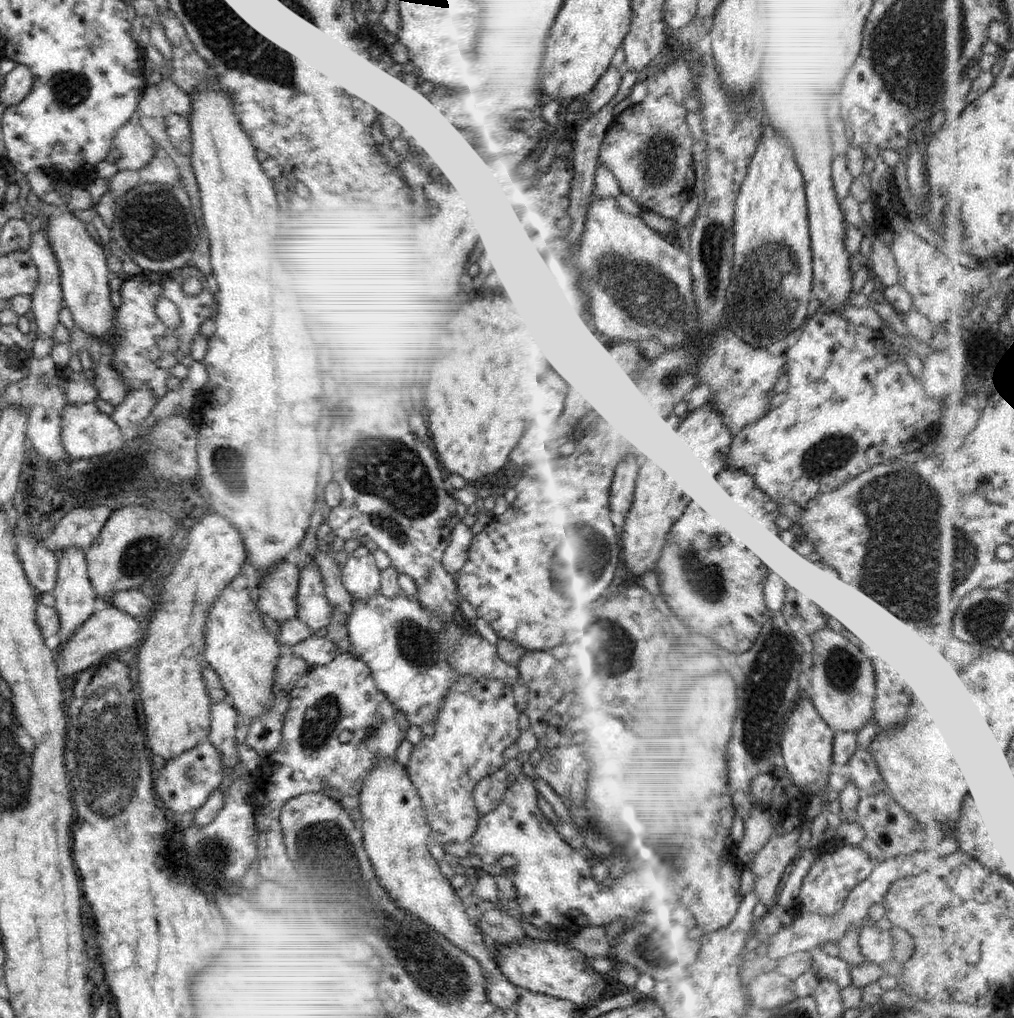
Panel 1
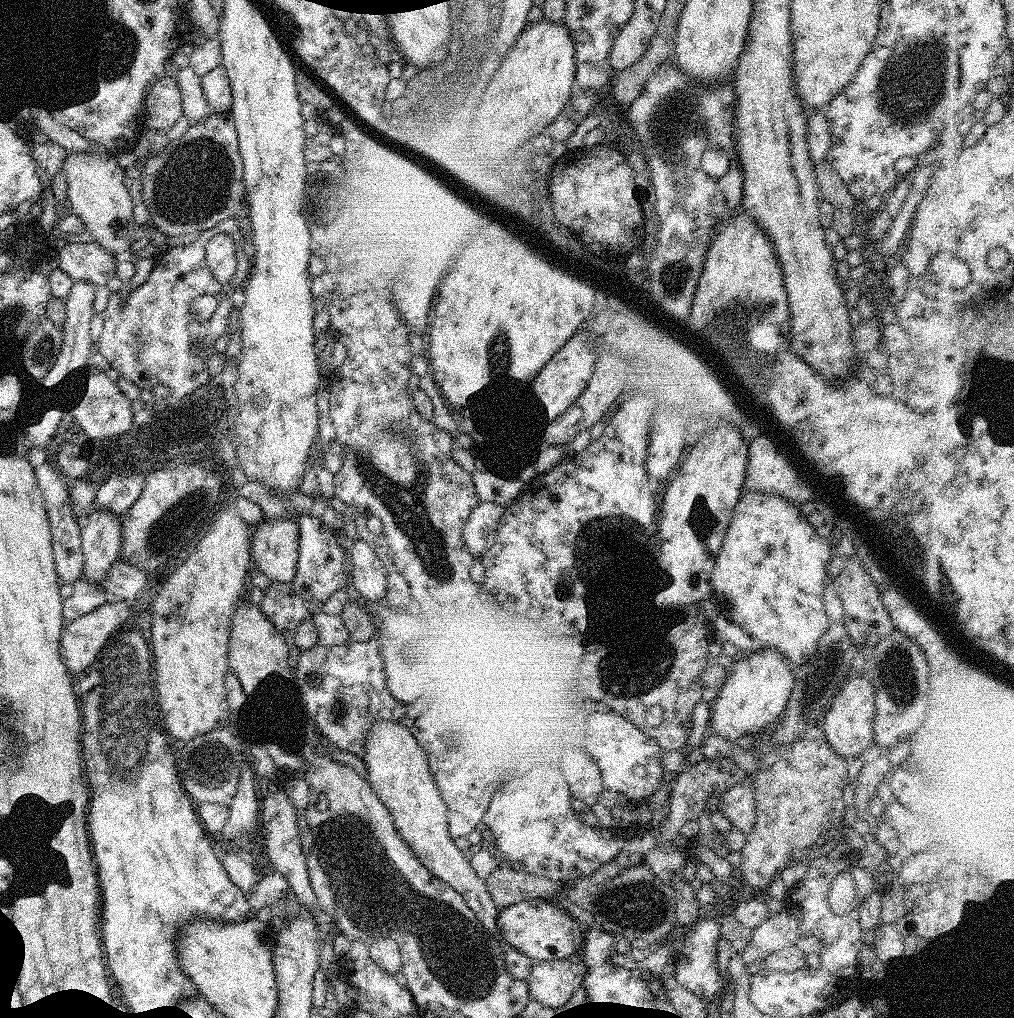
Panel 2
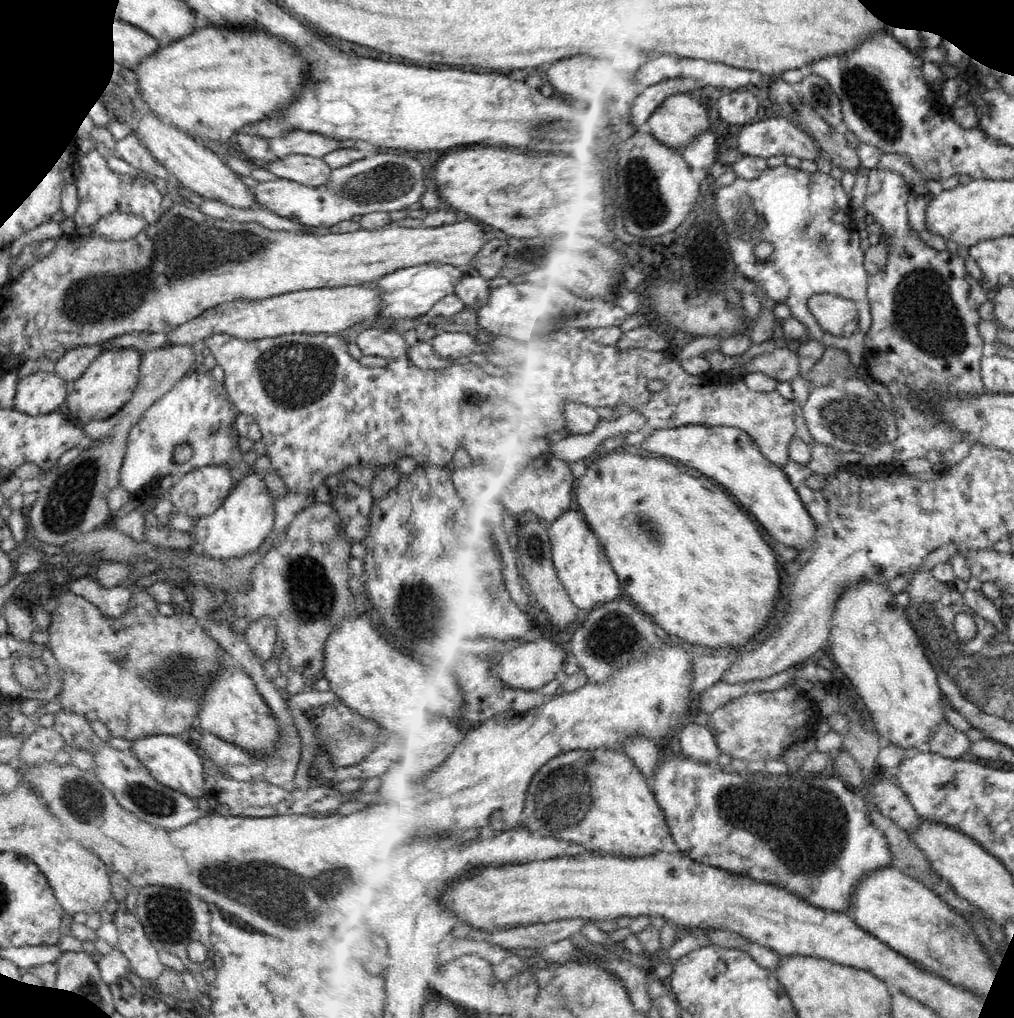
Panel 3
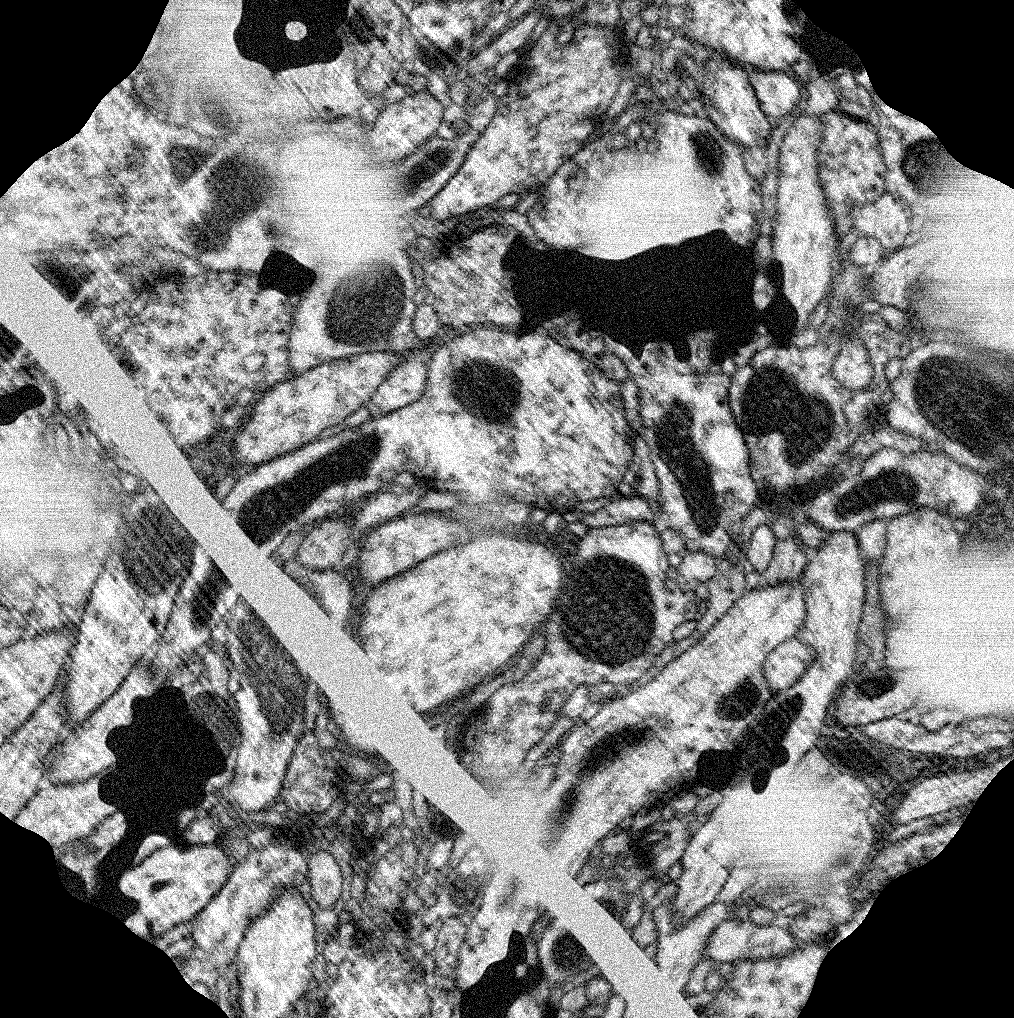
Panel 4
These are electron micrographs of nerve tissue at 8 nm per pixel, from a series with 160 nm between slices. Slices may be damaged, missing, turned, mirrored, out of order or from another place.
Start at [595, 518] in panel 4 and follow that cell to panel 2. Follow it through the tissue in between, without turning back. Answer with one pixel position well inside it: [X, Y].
[479, 534]

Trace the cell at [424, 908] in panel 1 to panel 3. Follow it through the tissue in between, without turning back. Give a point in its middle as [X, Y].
[320, 310]

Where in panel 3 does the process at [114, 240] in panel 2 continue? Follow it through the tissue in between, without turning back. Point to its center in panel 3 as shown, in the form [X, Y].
[984, 208]

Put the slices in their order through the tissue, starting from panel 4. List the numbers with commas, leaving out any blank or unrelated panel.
4, 1, 2, 3

